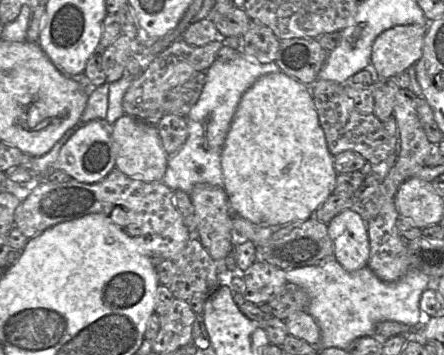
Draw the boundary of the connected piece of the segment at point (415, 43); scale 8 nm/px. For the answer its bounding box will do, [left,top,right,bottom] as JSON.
[371,25,428,78]

